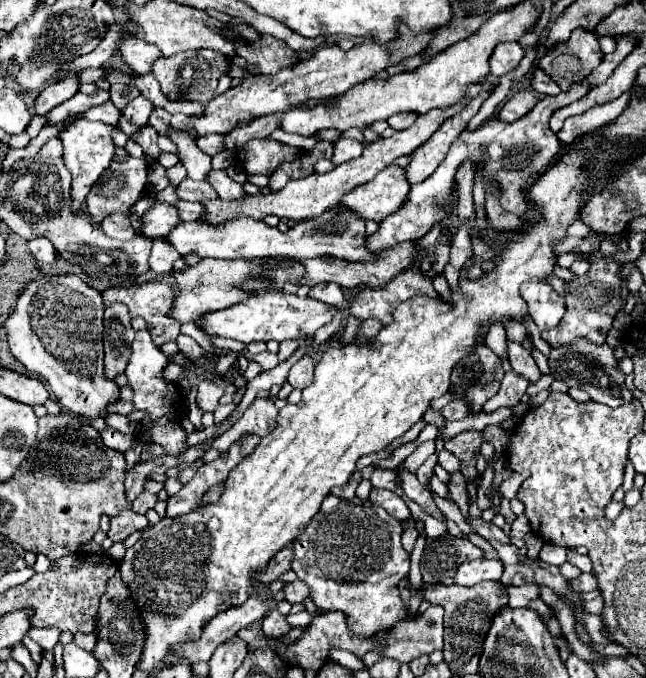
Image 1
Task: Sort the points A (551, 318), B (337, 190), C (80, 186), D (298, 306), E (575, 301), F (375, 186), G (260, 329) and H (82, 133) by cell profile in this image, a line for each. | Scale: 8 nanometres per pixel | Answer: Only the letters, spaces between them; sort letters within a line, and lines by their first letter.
A
B
C H
D G
E
F

